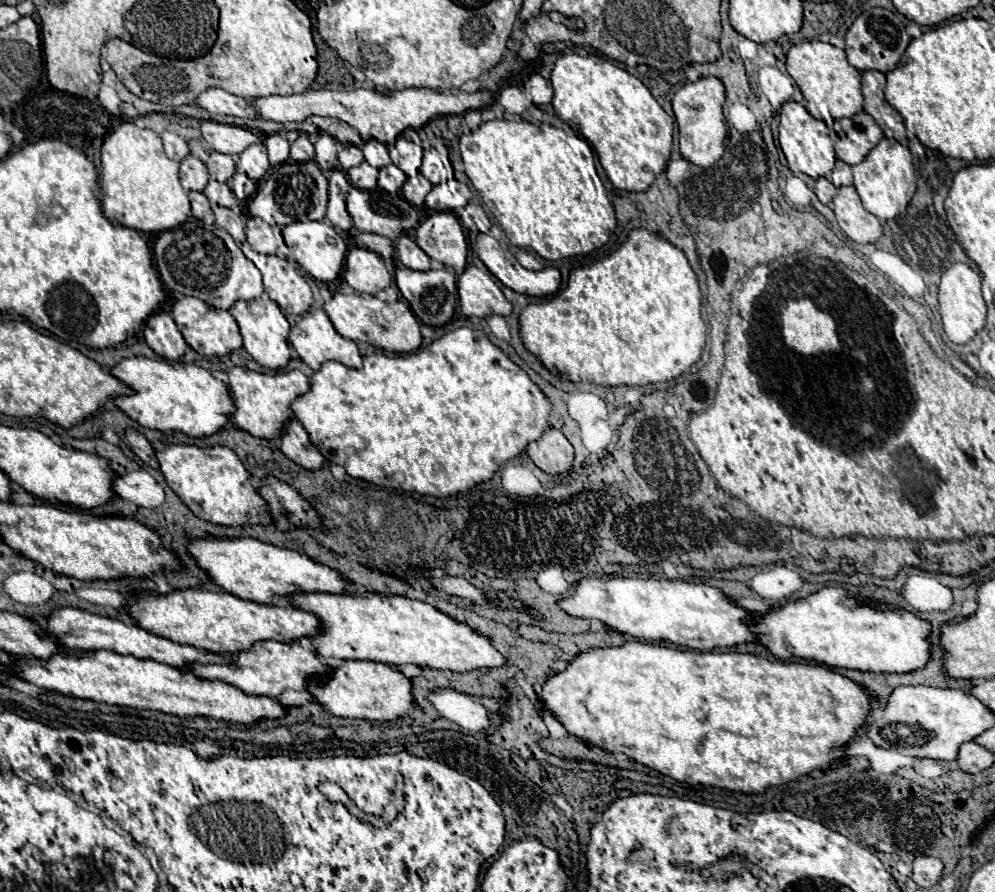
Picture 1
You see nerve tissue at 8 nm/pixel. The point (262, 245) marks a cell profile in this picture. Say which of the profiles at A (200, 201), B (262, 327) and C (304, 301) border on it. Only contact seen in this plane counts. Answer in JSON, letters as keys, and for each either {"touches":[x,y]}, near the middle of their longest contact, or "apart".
{"A":"apart","B":"apart","C":{"touches":[256,251]}}

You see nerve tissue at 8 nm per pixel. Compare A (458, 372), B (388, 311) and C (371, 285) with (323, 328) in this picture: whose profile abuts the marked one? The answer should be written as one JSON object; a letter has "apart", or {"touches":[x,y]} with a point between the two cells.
{"A":{"touches":[342,363]},"B":{"touches":[337,330]},"C":"apart"}

